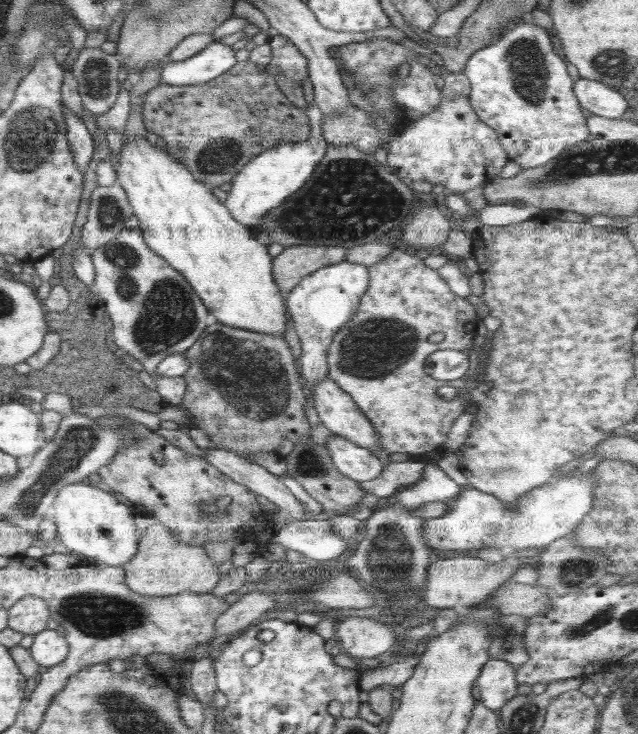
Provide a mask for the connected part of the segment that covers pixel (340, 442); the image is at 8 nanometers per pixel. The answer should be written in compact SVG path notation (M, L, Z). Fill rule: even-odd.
M332 434L326 442L332 463L340 473L356 482L378 478L384 466L370 450L347 438Z

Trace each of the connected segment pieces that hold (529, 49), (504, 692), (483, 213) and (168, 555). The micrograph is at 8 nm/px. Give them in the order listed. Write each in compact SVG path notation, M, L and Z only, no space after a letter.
M534 18L520 21L498 41L474 52L463 71L472 86L468 98L476 117L496 131L497 142L508 154L508 160L516 160L523 169L545 165L572 146L590 139L587 118L573 94L573 81L567 74L567 65L552 49L550 39L546 29L536 24Z
M490 659L481 668L475 686L480 693L480 702L490 710L500 710L506 702L517 696L517 686L514 667L502 659Z
M512 203L504 205L489 205L478 213L478 221L481 226L508 226L530 220L539 216L539 209L534 206L522 206L518 208Z
M162 524L150 525L139 533L136 555L122 566L125 584L133 592L148 598L176 596L180 593L211 593L220 580L218 565L208 556L202 547L192 547L176 540L176 534Z

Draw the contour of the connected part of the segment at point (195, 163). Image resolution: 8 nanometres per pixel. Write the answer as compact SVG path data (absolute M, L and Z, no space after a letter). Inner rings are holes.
M250 61L237 62L229 72L206 83L159 85L146 94L142 115L144 127L164 139L167 152L212 187L232 182L244 164L280 144L282 138L305 142L312 134L305 112L285 98L265 66Z

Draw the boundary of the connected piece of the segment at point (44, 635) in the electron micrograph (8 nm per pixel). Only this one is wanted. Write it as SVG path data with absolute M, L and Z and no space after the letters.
M56 629L42 630L34 635L29 651L32 658L45 669L60 664L68 656L69 644Z

